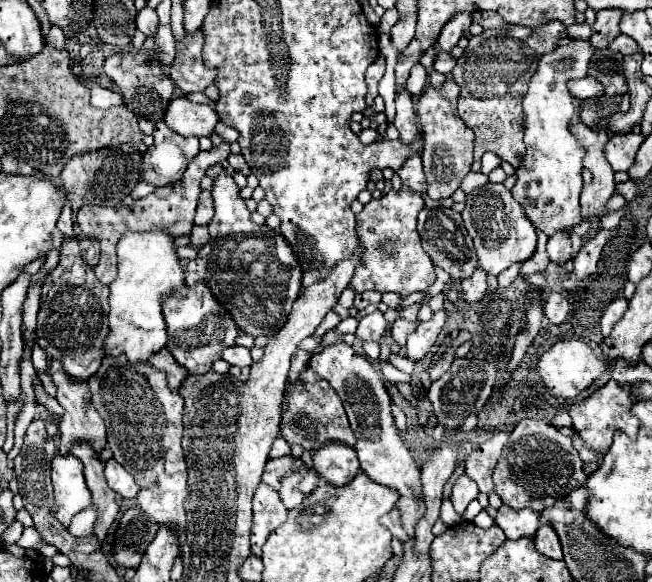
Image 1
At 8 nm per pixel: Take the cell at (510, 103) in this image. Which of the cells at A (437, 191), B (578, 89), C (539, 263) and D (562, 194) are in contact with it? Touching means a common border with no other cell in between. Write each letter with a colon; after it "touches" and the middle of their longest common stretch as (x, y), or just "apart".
A: touches (462, 120)
B: apart
C: apart
D: touches (523, 107)

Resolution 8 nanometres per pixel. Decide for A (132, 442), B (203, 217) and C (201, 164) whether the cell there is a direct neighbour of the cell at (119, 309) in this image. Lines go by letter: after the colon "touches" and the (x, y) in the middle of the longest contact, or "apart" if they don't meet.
A: touches (127, 358)
B: apart
C: touches (137, 232)

